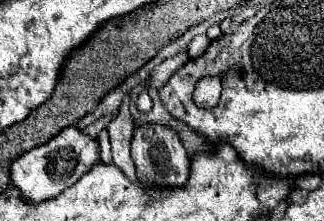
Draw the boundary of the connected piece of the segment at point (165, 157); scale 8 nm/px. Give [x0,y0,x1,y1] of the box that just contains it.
[132,123,188,187]

